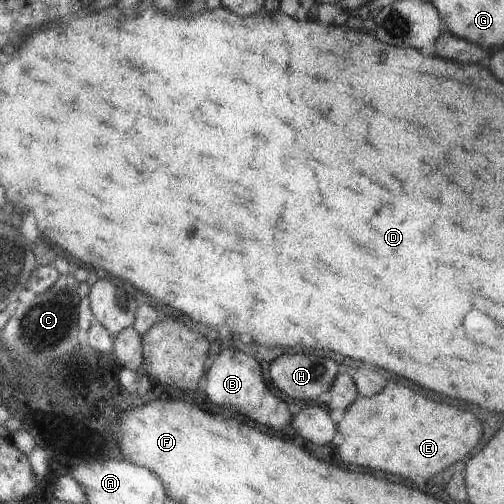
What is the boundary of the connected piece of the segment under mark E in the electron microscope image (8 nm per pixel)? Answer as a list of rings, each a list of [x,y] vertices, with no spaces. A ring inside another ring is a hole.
[[[387,382],[383,392],[371,398],[357,397],[335,417],[341,442],[335,454],[341,462],[367,470],[389,472],[407,480],[431,478],[469,454],[479,442],[481,426],[471,412],[441,404],[399,384]],[[349,432],[349,434],[347,434]]]

